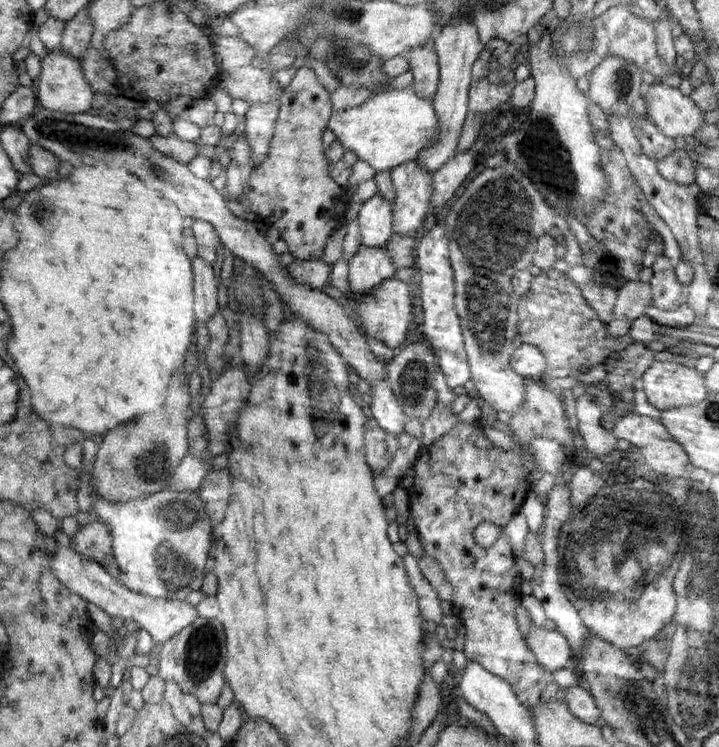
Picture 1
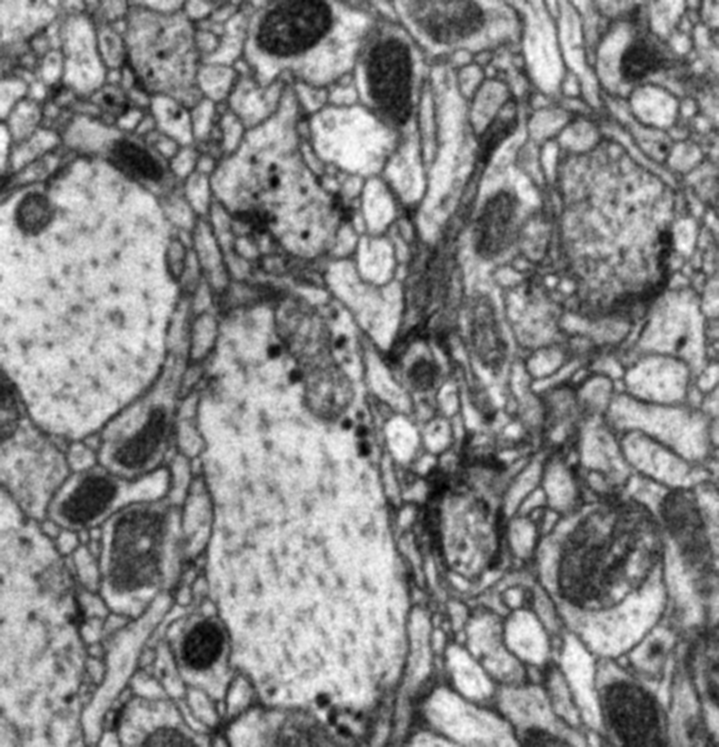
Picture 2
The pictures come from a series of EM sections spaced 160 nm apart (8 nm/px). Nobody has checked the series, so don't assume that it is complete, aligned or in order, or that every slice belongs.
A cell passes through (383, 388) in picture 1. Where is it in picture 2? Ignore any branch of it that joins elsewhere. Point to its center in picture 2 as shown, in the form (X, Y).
(402, 437)

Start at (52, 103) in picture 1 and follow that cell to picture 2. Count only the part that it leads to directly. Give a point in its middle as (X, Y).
(86, 72)

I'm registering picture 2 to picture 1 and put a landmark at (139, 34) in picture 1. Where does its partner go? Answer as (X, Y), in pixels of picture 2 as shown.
(154, 32)

